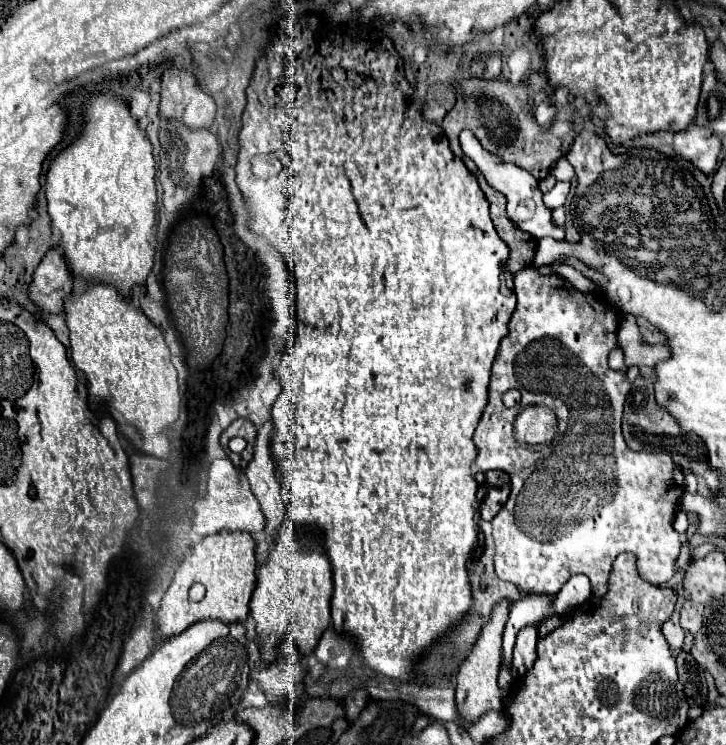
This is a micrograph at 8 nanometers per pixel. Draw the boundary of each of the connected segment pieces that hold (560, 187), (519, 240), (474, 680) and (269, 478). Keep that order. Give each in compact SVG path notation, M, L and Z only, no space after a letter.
M559 181L549 193L543 195L545 205L547 205L549 209L557 209L557 207L561 207L561 205L565 203L567 195L569 195L569 189L571 189L571 183L561 183L561 181Z
M461 157L461 159L463 159L463 163L467 165L469 171L475 169L473 173L477 175L479 185L481 185L481 189L483 189L483 193L485 193L489 205L491 205L491 219L493 219L493 225L495 225L499 237L501 237L501 239L507 243L507 247L511 249L511 259L509 259L509 263L507 263L507 269L509 269L511 273L517 273L517 271L529 267L529 265L533 263L533 257L535 257L537 239L531 237L531 235L525 233L525 231L519 231L519 229L511 223L511 219L509 219L507 213L505 213L505 197L503 197L503 193L495 191L495 189L485 181L485 177L481 175L481 171L477 171L477 165L475 165L471 159L467 159L467 157Z
M501 601L493 607L491 617L485 621L485 625L479 633L479 639L475 641L471 653L467 655L467 659L461 665L461 671L457 675L457 707L463 713L463 717L469 719L469 721L481 717L487 709L503 711L503 707L505 707L507 693L497 687L497 675L499 675L499 669L501 669L501 663L503 663L503 641L501 641L501 637L503 637L503 629L505 629L505 623L507 623L507 617L509 617L509 609L511 609L509 601Z
M267 419L257 429L253 459L249 461L245 469L249 485L267 517L265 533L269 543L275 539L275 529L279 529L279 523L283 523L283 519L287 517L285 503L281 497L281 481L277 473L277 463L271 455L271 435L273 435L273 421Z

